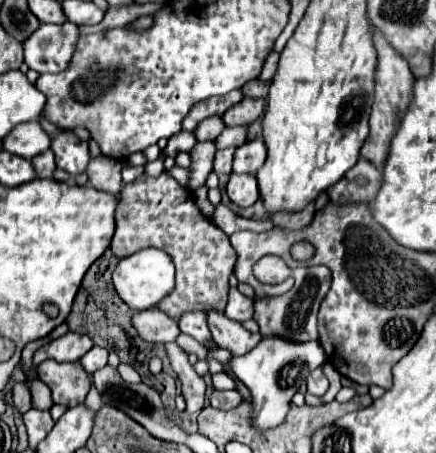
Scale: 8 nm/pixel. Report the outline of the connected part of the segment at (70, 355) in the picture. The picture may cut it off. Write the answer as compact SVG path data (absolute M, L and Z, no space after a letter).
M65 333L63 337L51 341L49 345L43 345L37 349L33 355L33 361L39 365L45 359L55 359L55 361L79 361L89 349L93 347L93 341L87 335L79 333Z

